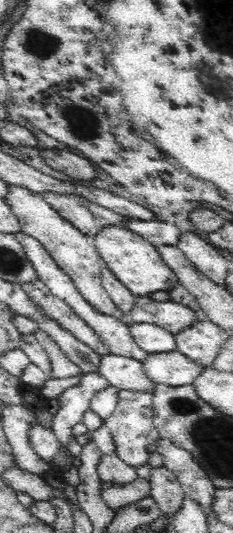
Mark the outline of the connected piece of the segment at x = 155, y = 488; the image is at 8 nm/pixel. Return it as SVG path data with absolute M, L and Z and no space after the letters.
M166 467L153 468L149 476L150 497L154 499L160 511L168 517L176 515L182 509L186 495L177 476Z

